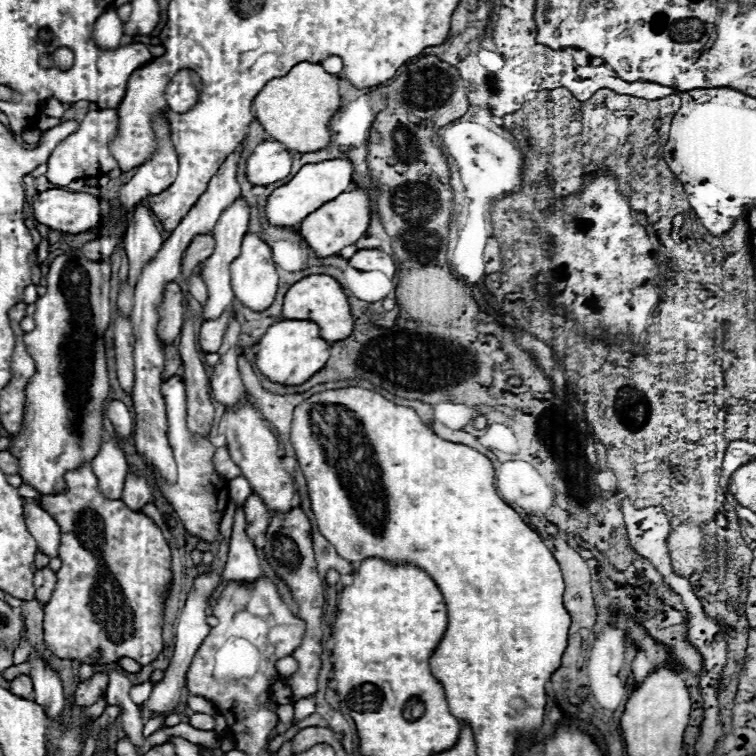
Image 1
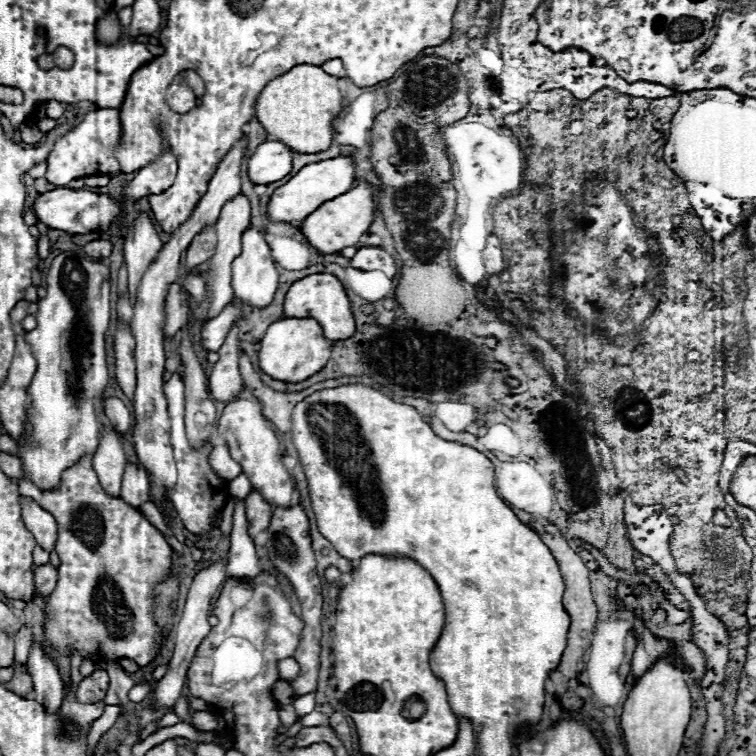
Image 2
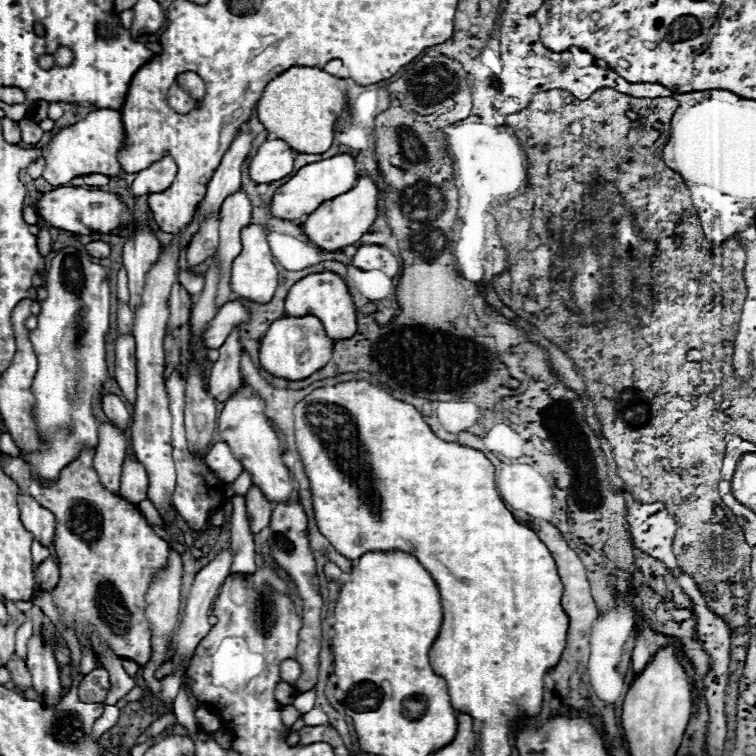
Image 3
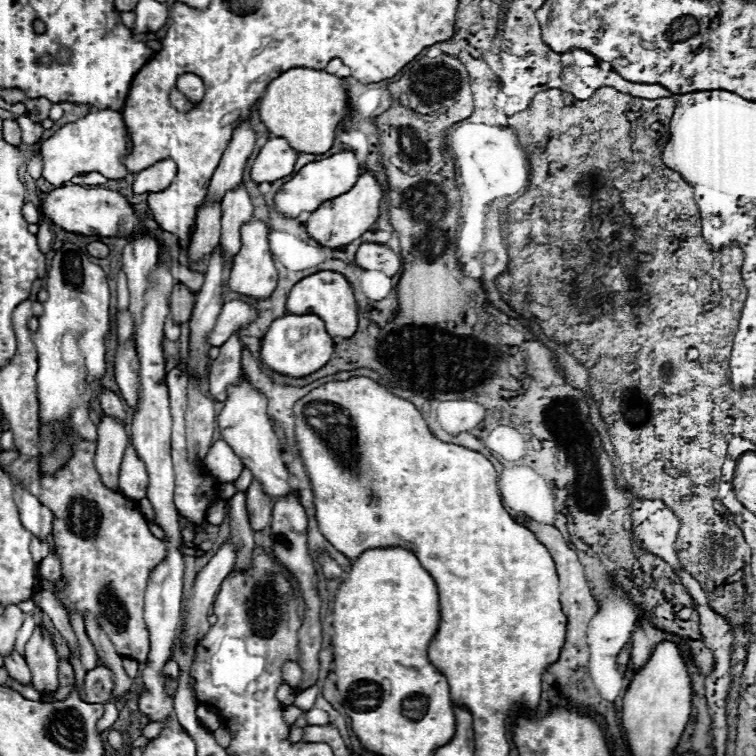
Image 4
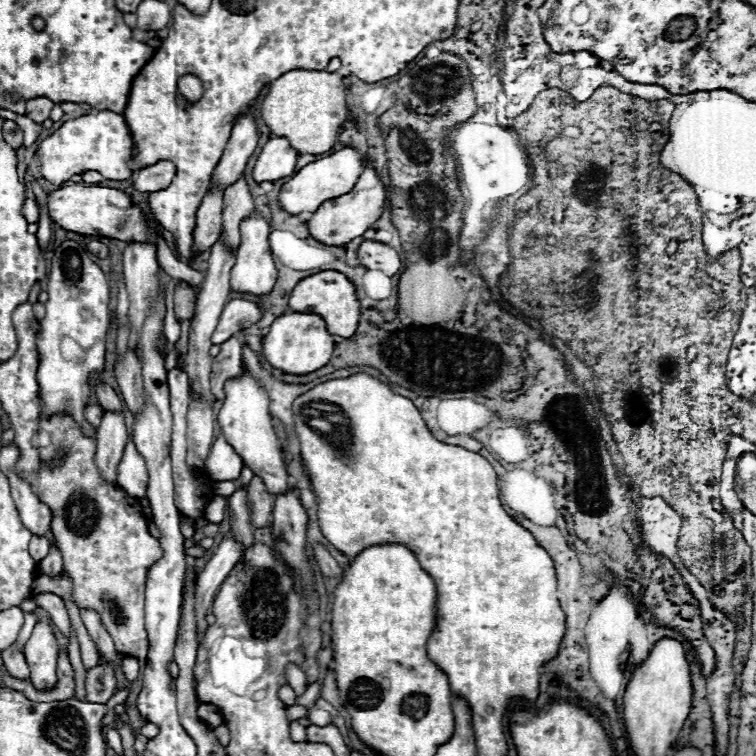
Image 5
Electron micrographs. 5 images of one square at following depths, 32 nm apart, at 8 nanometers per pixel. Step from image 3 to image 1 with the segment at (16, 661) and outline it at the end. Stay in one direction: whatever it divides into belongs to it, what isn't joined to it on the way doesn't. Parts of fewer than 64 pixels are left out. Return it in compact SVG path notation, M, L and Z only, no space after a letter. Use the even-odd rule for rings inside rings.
M18 676L10 682L10 690L20 696L20 698L28 698L32 700L32 680L30 676Z

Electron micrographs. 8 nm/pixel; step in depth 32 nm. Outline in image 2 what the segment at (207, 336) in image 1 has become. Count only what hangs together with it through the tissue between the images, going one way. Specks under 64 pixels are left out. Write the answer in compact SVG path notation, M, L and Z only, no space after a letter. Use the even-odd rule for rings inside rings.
M230 304L230 306L226 306L216 318L208 320L208 322L202 326L202 346L204 346L204 350L216 352L216 350L222 346L228 330L230 330L230 326L232 326L238 318L240 318L240 308L234 306L234 304Z

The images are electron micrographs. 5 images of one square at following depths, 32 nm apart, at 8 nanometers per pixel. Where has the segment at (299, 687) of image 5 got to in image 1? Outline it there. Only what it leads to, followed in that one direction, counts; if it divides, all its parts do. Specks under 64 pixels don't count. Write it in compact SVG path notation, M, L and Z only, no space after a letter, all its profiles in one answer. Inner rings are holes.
M286 656L286 658L276 660L276 670L278 670L278 674L282 678L288 678L288 676L292 676L298 670L298 664L296 664L296 660L292 656Z

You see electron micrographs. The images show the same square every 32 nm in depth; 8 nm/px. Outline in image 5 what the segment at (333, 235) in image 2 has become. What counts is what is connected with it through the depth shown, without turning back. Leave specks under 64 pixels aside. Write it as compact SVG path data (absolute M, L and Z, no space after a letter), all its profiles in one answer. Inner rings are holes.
M364 166L364 172L360 174L356 186L348 194L342 194L338 198L332 198L332 200L324 202L310 216L310 220L308 220L310 236L316 238L318 242L326 244L326 246L344 246L344 244L352 242L354 238L362 236L380 218L384 196L386 196L386 190L384 190L382 182L378 180L374 168L372 166Z

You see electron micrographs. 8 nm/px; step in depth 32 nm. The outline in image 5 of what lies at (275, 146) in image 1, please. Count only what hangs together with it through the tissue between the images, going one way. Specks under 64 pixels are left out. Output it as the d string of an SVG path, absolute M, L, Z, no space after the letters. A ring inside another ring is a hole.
M270 138L256 158L252 178L256 182L274 182L294 174L298 152L286 138Z

